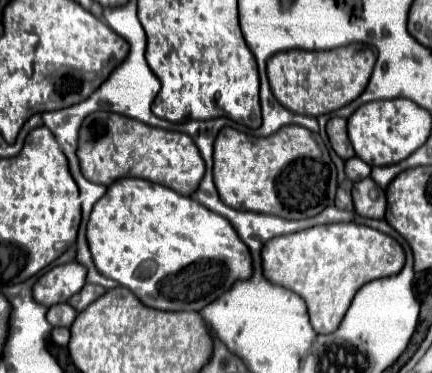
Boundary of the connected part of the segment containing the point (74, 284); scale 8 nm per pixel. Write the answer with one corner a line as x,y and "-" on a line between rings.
69,262
47,270
33,286
35,300
43,306
67,302
85,284
87,270
79,262

